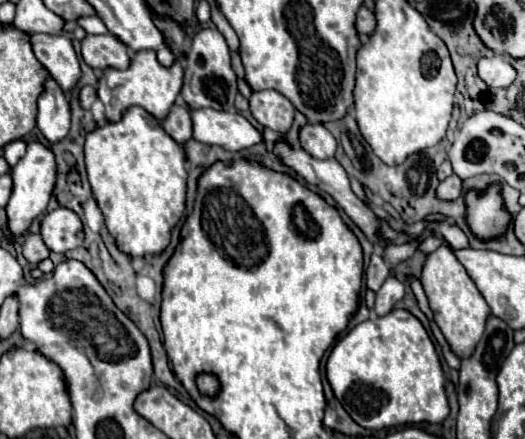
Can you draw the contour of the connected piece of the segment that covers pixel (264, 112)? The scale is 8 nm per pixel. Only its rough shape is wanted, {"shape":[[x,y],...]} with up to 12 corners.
{"shape":[[253,91],[251,113],[267,129],[287,133],[293,103],[279,91]]}

